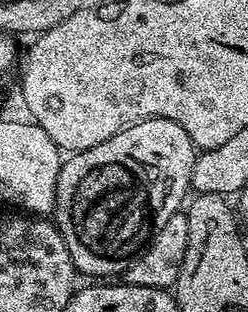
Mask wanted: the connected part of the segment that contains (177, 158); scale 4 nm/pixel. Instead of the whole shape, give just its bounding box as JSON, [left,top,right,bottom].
[54,117,198,279]

